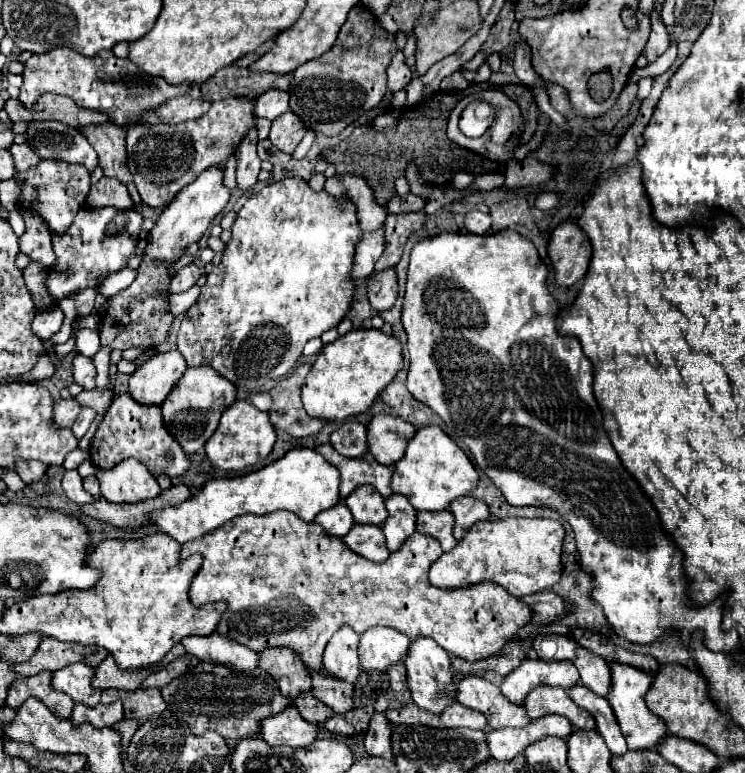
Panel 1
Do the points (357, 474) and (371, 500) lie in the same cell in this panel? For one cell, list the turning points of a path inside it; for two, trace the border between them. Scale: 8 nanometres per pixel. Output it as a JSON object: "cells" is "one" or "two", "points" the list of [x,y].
{"cells":"two","points":[[343,501],[355,489],[358,489],[359,487],[368,484],[375,487],[375,489],[383,496],[383,499],[385,500]]}

